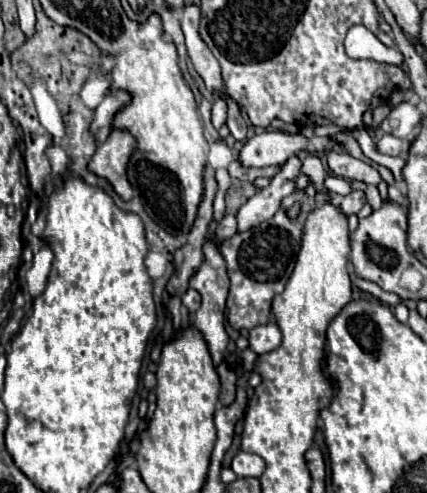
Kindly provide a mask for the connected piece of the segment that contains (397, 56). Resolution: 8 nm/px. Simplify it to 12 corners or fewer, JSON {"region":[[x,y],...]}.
{"region":[[366,26],[346,36],[350,58],[402,66],[402,52],[386,48]]}

